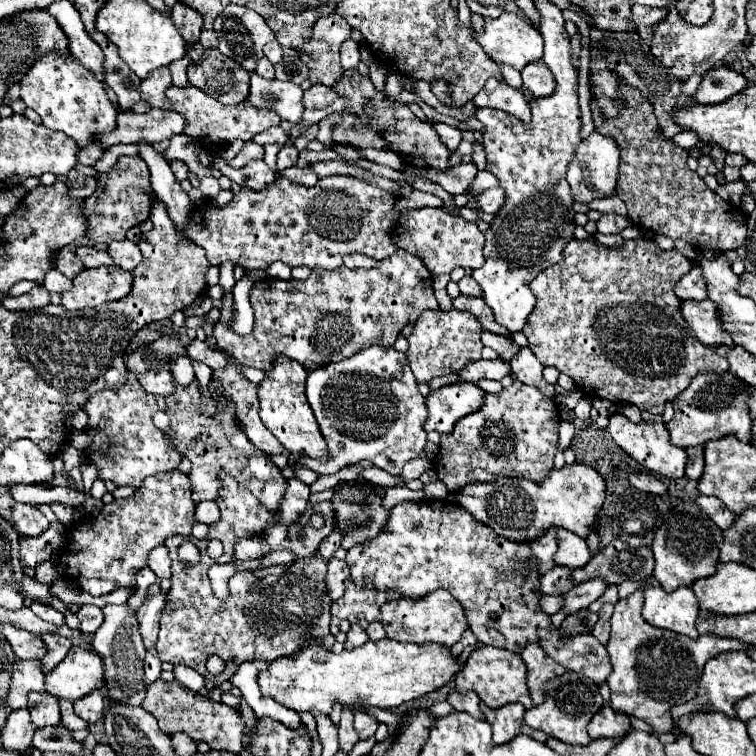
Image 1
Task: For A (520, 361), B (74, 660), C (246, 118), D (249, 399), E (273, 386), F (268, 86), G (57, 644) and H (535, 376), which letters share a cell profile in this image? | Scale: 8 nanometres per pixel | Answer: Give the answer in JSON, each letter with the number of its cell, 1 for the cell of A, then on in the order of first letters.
{"A":1,"B":2,"C":3,"D":4,"E":5,"F":6,"G":7,"H":1}

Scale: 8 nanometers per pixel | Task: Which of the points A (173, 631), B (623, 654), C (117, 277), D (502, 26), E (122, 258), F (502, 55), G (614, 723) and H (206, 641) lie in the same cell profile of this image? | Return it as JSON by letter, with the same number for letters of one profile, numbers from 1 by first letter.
{"A":1,"B":2,"C":3,"D":4,"E":5,"F":4,"G":6,"H":1}

